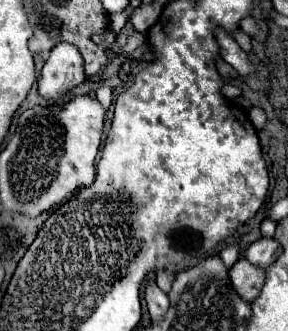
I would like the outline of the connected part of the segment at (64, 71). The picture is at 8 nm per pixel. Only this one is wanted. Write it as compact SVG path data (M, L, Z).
M61 42L51 50L41 70L39 94L49 100L55 100L61 98L65 92L73 90L83 80L85 80L85 70L79 48L75 48L75 44Z

